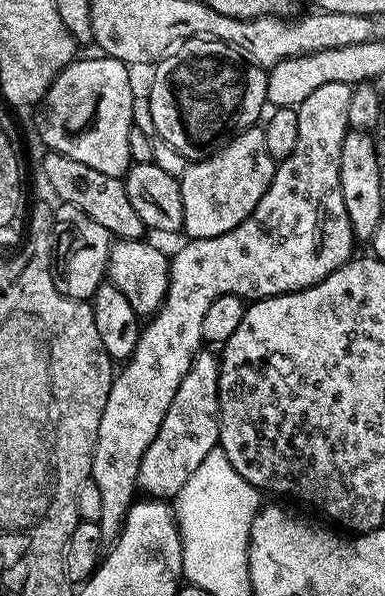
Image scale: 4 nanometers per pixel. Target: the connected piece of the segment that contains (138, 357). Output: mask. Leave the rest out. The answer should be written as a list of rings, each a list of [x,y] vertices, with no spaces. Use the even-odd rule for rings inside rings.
[[[324,84],[316,88],[308,100],[296,107],[300,120],[296,148],[292,148],[292,156],[281,159],[275,165],[272,184],[268,192],[260,196],[260,204],[256,204],[251,214],[239,226],[232,228],[232,232],[224,232],[224,236],[183,241],[183,246],[172,254],[166,298],[160,309],[147,321],[150,323],[146,322],[141,327],[139,342],[130,358],[125,360],[121,367],[123,370],[115,373],[108,400],[104,404],[104,416],[100,416],[100,428],[96,432],[90,478],[98,490],[100,520],[97,523],[103,539],[118,537],[122,522],[136,501],[140,460],[144,452],[148,452],[148,444],[156,440],[156,432],[160,432],[160,424],[164,424],[164,412],[168,412],[168,404],[172,404],[172,396],[176,396],[176,388],[180,388],[184,372],[188,372],[203,345],[204,312],[208,312],[212,300],[229,294],[243,300],[291,294],[324,280],[336,272],[336,268],[350,261],[355,253],[356,239],[344,208],[344,196],[340,192],[340,148],[350,129],[348,107],[351,105],[352,88],[348,84]]]

